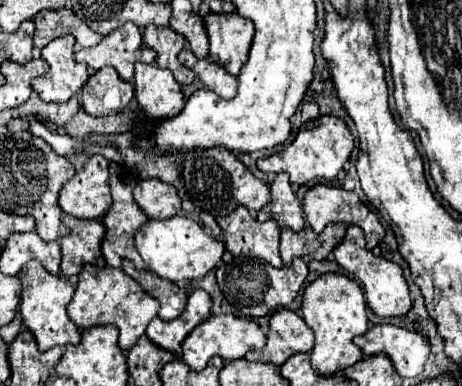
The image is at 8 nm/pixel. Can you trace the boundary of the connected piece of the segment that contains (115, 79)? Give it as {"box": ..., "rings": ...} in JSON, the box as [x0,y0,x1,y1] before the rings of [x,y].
{"box":[83,66,133,116],"rings":[[[105,66],[83,86],[83,110],[91,116],[119,114],[133,100],[133,86],[119,78],[117,70]]]}

